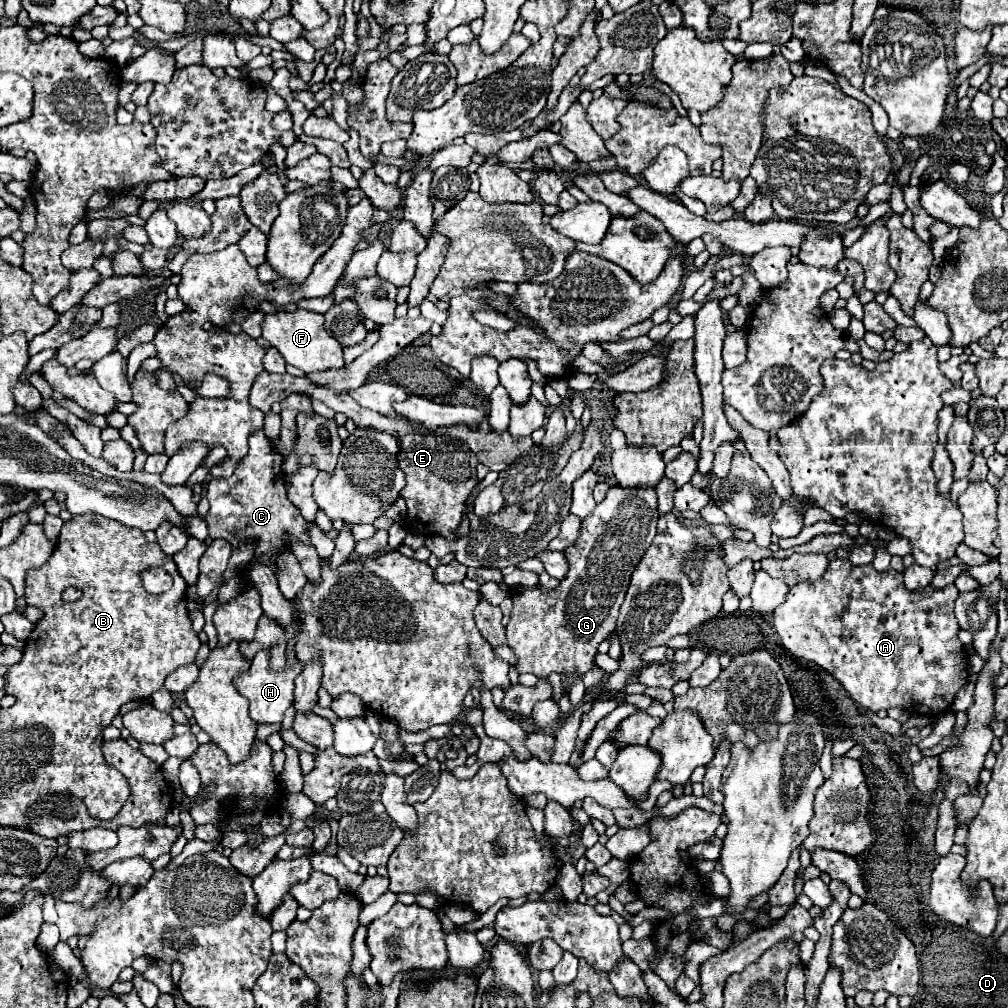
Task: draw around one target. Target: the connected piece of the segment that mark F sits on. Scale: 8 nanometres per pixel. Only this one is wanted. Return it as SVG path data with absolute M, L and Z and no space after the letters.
M278 310L274 314L264 314L262 322L262 336L278 348L278 352L284 356L286 364L292 364L300 368L302 372L320 372L320 370L330 370L330 368L344 368L342 360L342 346L338 340L334 340L326 330L324 330L324 316L310 312L310 310L292 310L284 312Z

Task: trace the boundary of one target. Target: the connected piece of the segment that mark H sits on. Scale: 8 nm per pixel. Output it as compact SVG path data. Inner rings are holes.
M270 650L258 652L252 660L252 666L248 672L240 674L234 678L234 686L238 692L242 692L242 696L246 696L250 700L250 716L256 722L282 722L282 716L286 712L288 706L292 706L292 688L294 688L294 678L302 672L302 662L296 662L294 666L284 666L282 670L274 672L270 666Z

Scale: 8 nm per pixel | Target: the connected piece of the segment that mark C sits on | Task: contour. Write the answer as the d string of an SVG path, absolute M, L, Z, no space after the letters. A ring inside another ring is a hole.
M262 430L254 432L250 438L250 452L248 456L242 458L238 468L230 478L222 480L212 480L208 484L208 502L210 510L206 516L206 524L210 530L210 538L224 538L232 546L238 546L246 538L256 538L256 554L252 560L268 564L274 568L274 560L280 552L286 550L284 536L296 536L302 542L308 544L308 534L306 522L298 508L290 504L286 496L286 484L284 484L284 474L282 474L282 456L276 452L274 444L264 436Z

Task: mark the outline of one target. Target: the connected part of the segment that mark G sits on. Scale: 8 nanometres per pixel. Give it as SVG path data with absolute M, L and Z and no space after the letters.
M614 486L608 490L606 498L594 508L594 512L582 520L580 536L576 542L564 550L568 560L568 574L558 584L558 588L548 590L542 586L516 586L512 588L512 602L514 608L510 612L510 622L506 626L506 638L510 648L514 650L518 664L516 670L536 674L538 678L548 676L550 672L566 674L568 682L572 684L574 674L584 676L594 666L596 648L608 634L616 628L618 610L624 602L624 594L628 590L630 574L638 566L640 558L652 544L656 536L656 522L658 522L658 502L654 488L622 488Z

